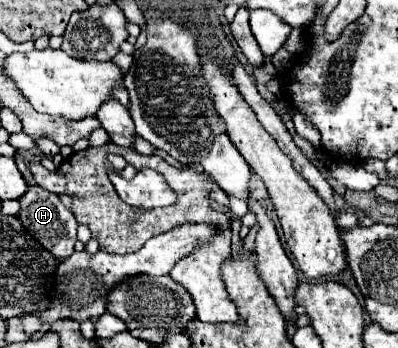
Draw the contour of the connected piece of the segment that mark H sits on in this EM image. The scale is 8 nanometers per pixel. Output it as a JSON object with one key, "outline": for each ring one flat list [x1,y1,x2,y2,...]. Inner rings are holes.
{"outline":[[29,185,27,193,19,197,19,205,19,221,23,223,27,233,31,233,31,237,35,237,35,241,39,241,55,259,65,259,73,253,73,245,77,241,77,221,55,193,45,191,39,185]]}

